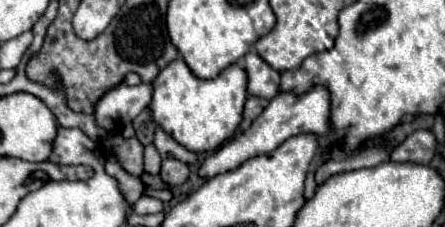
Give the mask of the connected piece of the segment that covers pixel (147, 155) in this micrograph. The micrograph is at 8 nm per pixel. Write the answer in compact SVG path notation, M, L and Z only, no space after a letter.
M148 145L146 151L144 151L144 169L148 173L158 173L160 171L160 161L162 161L162 157L158 155L156 147L154 145Z

